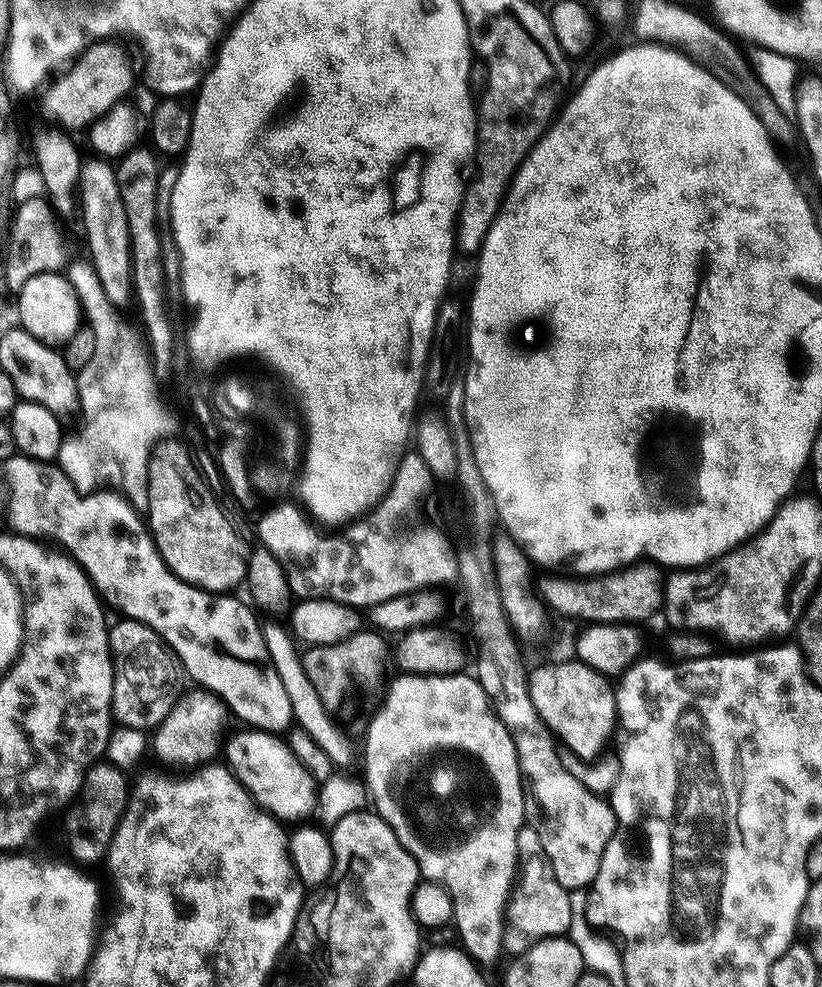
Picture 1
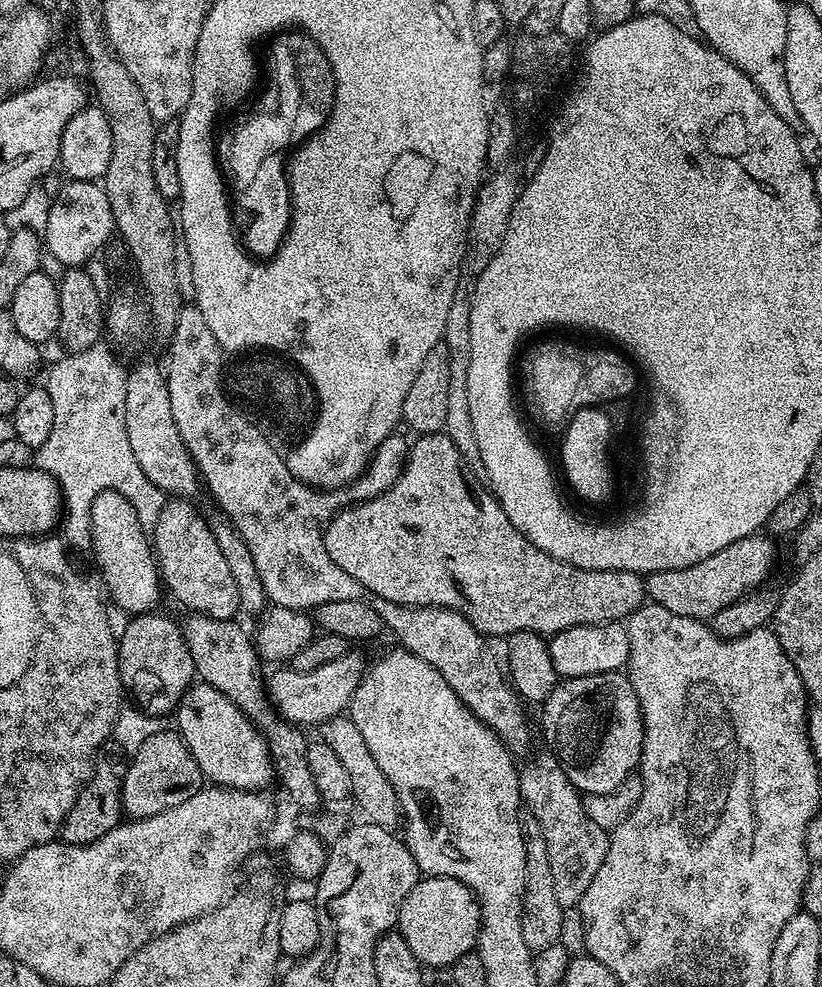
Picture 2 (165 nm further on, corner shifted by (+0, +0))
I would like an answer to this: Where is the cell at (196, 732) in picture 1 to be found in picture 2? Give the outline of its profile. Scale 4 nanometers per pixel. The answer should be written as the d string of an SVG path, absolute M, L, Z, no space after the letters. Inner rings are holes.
M172 730L156 732L152 736L151 742L142 745L137 752L131 753L129 760L132 761L127 761L126 764L124 774L125 798L122 808L132 818L153 816L159 812L177 808L183 800L192 796L193 789L202 780L198 762L194 762L194 758L184 741ZM151 788L157 788L160 792L168 792L168 796L144 796L144 792L150 791Z

